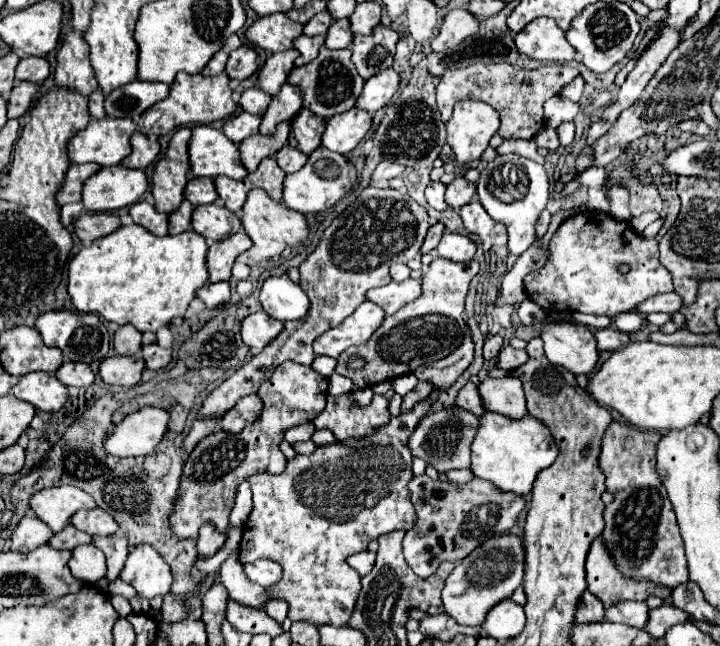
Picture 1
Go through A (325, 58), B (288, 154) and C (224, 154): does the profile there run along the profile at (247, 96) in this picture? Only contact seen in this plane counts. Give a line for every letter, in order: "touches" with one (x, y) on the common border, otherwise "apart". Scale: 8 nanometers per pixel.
A: apart
B: apart
C: apart

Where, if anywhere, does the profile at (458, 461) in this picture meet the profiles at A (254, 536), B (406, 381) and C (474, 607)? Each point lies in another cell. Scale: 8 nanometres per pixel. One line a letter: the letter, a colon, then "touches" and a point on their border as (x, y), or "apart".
A: touches (411, 434)
B: apart
C: apart

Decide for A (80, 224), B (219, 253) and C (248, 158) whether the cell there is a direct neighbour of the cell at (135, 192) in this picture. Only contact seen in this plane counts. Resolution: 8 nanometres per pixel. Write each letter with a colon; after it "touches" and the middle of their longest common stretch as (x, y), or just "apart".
A: touches (99, 211)
B: apart
C: apart

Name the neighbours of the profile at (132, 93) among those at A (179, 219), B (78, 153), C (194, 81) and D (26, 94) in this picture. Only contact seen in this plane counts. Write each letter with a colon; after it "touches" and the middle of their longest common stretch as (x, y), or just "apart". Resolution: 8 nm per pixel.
A: apart
B: touches (122, 117)
C: touches (164, 97)
D: apart

